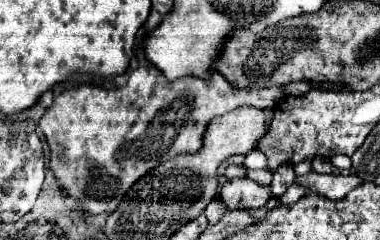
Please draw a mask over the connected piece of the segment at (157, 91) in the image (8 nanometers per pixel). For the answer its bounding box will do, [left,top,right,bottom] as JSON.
[39,45,285,215]

